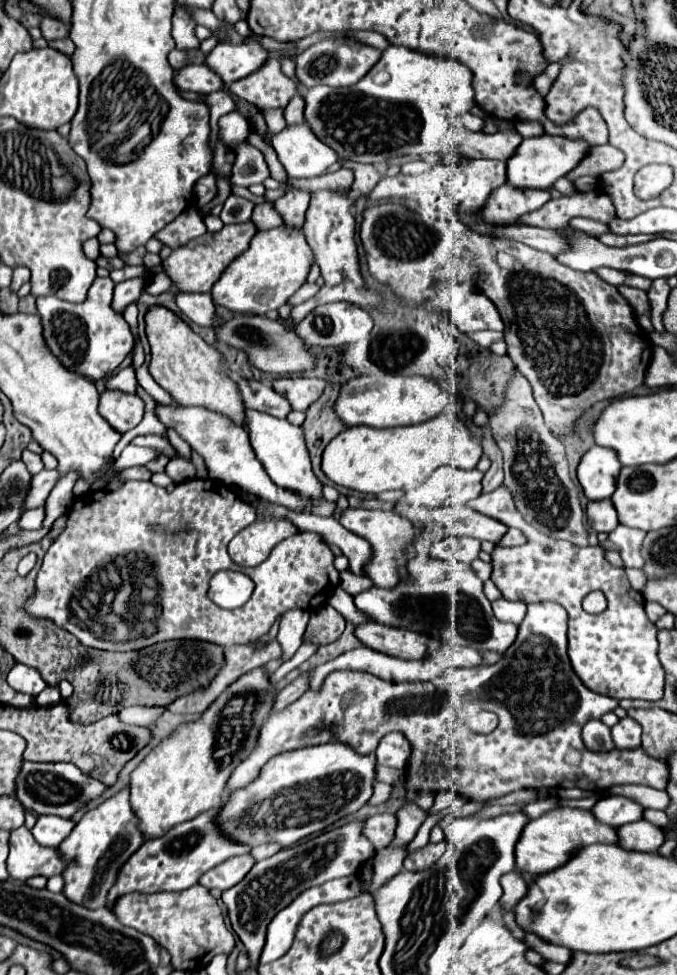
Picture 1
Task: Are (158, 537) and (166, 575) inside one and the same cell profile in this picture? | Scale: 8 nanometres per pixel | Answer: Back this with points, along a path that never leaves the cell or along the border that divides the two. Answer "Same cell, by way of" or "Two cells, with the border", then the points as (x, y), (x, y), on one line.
Same cell, by way of (159, 556)

